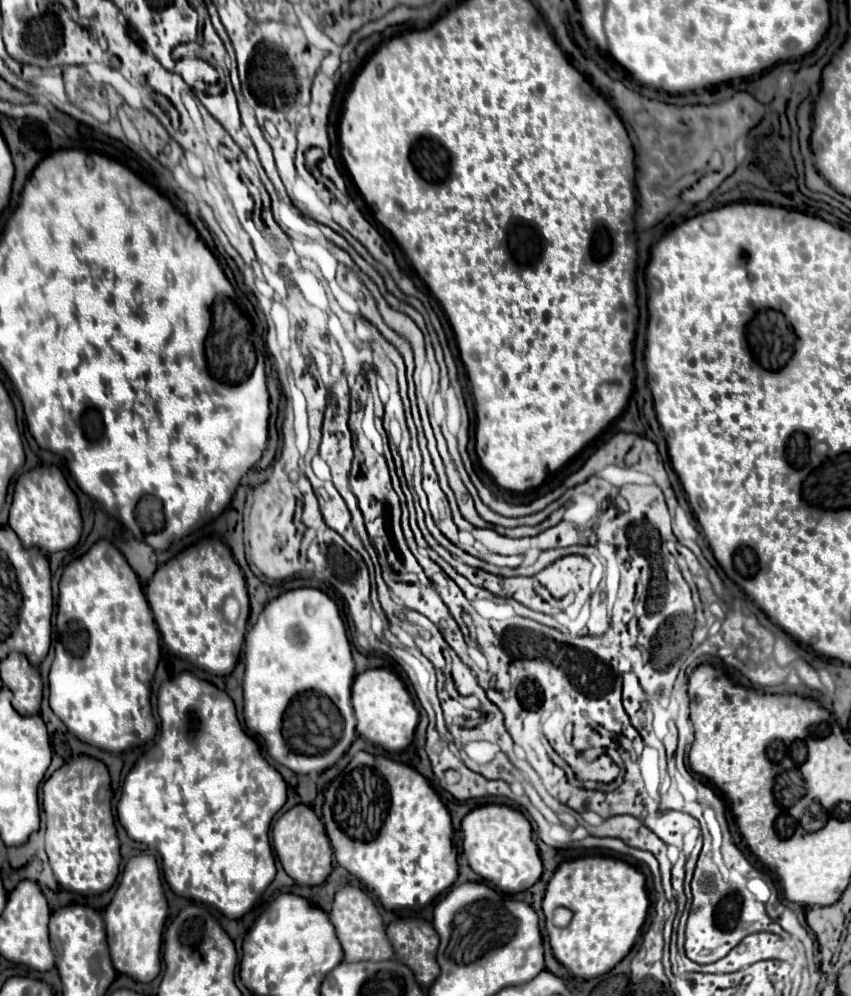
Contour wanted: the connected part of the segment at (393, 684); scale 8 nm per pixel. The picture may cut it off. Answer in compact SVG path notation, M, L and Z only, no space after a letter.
M375 667L359 673L351 687L351 701L357 717L357 733L363 739L381 745L387 751L403 751L413 741L413 731L419 723L419 713L403 681L393 671Z

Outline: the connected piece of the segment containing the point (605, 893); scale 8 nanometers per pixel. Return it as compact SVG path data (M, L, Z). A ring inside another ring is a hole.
M601 855L561 863L553 871L543 897L545 927L555 959L561 961L571 975L581 979L599 977L611 971L636 943L649 908L645 878L629 863ZM557 907L573 911L569 925L553 925L551 915Z

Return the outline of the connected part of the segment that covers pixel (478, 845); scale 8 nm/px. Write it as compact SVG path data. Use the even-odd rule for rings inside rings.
M495 803L475 807L463 817L461 831L463 853L467 857L469 867L503 893L525 891L541 877L543 863L539 857L539 849L533 841L529 821L519 811Z

